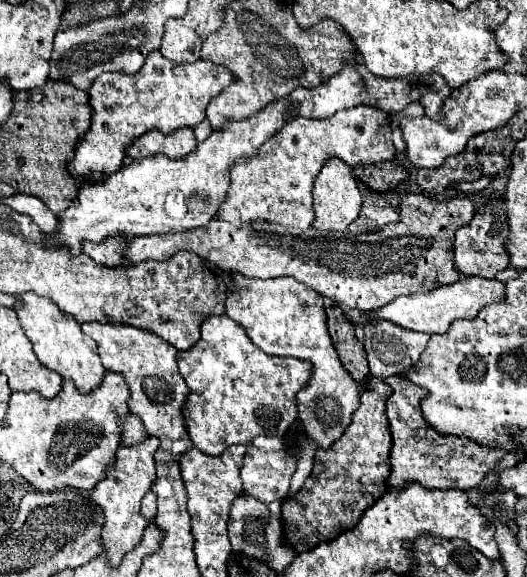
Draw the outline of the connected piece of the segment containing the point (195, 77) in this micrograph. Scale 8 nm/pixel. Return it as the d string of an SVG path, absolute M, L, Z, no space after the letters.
M152 51L136 75L100 75L88 91L90 105L94 107L92 127L78 143L76 155L68 169L76 177L106 181L108 175L116 173L122 167L126 149L136 137L144 135L150 129L170 133L178 127L198 125L206 117L210 99L230 83L236 83L236 75L226 67L208 61L178 65L162 57L160 51Z

